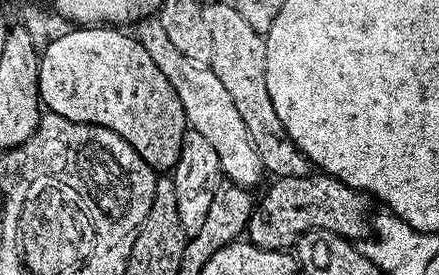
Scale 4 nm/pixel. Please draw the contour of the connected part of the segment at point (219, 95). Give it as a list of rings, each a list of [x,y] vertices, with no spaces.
[[[157,18],[140,20],[134,25],[133,36],[139,40],[146,53],[153,58],[154,65],[165,74],[165,78],[180,99],[184,108],[186,127],[192,132],[202,134],[209,141],[209,146],[217,150],[217,158],[221,162],[221,170],[228,181],[232,180],[239,188],[255,188],[259,179],[265,176],[261,158],[257,158],[257,150],[249,138],[249,130],[245,130],[245,122],[237,106],[229,99],[229,94],[213,74],[210,66],[185,58],[173,42],[169,42],[161,22]]]

